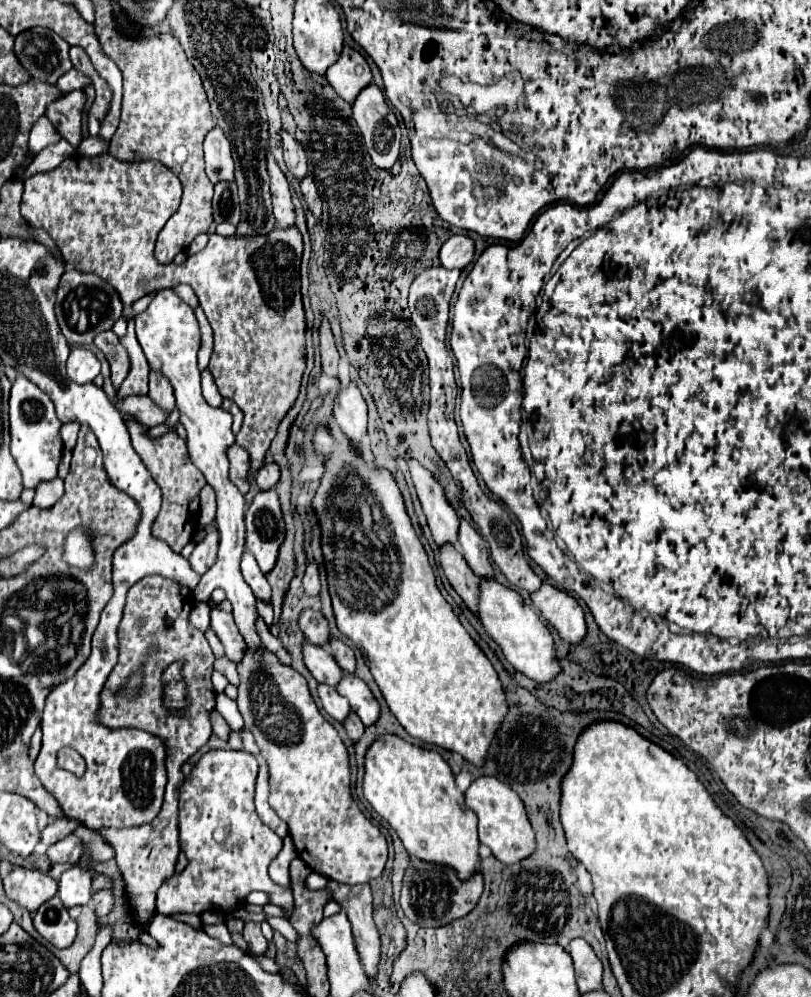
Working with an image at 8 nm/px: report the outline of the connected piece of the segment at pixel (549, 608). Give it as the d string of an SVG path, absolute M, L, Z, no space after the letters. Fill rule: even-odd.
M543 583L539 591L531 593L533 607L543 615L547 623L551 623L557 633L569 641L579 643L585 637L585 615L575 597L559 591L557 587Z

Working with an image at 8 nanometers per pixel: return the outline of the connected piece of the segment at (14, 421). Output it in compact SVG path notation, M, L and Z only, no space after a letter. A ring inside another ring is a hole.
M17 375L11 387L9 399L9 435L11 435L11 455L23 475L23 487L35 489L41 481L51 481L57 477L57 465L63 453L63 441L59 435L61 421L55 415L51 397L41 391L27 377Z

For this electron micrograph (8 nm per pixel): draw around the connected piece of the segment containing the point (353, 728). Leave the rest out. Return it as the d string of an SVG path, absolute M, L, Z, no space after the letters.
M355 713L349 715L349 719L343 723L343 727L345 727L345 731L347 731L347 735L351 737L353 743L357 743L357 741L361 739L363 731L365 731L365 725L361 723L361 719L359 719Z

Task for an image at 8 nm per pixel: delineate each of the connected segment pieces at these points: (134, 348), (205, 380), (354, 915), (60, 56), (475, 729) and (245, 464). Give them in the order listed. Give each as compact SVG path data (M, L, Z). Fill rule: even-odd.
M129 319L129 323L127 323L127 335L121 337L121 343L123 343L125 349L129 351L131 371L129 371L127 379L123 381L123 385L119 387L117 399L125 399L125 397L129 397L129 395L147 395L149 365L147 365L147 357L143 355L143 349L141 349L139 343L137 343L133 319Z
M205 369L205 371L201 373L201 391L203 391L205 401L207 401L211 407L221 407L223 397L219 395L219 391L217 391L217 387L215 387L209 369Z
M329 881L327 889L333 893L333 899L341 905L341 909L347 913L351 921L355 935L355 949L361 957L365 975L369 979L375 979L377 965L381 959L381 943L379 943L379 931L371 917L369 885L341 885Z
M35 27L17 35L15 53L33 79L51 85L73 67L69 59L69 45L45 27Z
M371 469L365 479L393 527L395 551L399 551L399 583L395 583L391 603L379 611L355 611L339 599L335 587L329 587L337 627L361 649L391 713L411 737L455 751L475 767L483 767L487 747L509 711L499 677L439 593L393 475L385 469Z
M233 445L229 451L229 461L231 461L231 469L229 469L229 477L231 481L239 487L239 491L243 495L247 495L249 491L249 483L247 483L247 471L249 471L249 455L243 447Z

